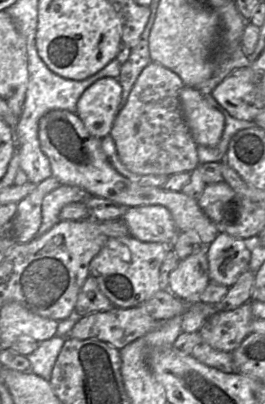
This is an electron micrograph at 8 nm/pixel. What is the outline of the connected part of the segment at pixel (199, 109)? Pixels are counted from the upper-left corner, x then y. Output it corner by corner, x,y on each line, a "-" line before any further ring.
185,86
180,94
180,101
185,121
197,145
216,147
224,132
224,115
212,107
206,97
194,87

